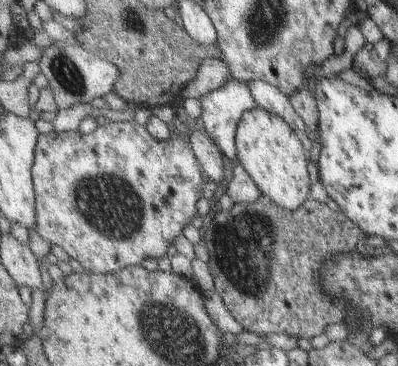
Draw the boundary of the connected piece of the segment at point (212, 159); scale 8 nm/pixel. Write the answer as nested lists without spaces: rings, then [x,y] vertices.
[[[197,131],[189,142],[205,174],[214,182],[221,181],[225,177],[225,157],[211,136],[206,131]]]

